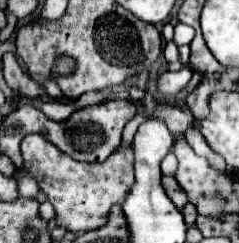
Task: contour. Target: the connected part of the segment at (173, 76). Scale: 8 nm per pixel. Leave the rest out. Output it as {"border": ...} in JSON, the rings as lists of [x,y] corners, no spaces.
{"border":[[[184,67],[182,71],[176,71],[176,73],[172,73],[172,71],[162,73],[162,75],[160,75],[160,91],[162,91],[162,95],[164,95],[166,99],[178,95],[180,89],[182,89],[184,85],[188,85],[190,77],[192,77],[192,69],[188,69],[188,67]]]}

